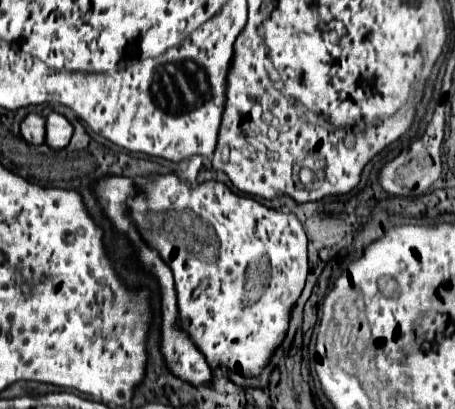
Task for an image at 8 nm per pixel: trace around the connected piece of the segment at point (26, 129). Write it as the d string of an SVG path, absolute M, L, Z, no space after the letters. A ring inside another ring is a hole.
M28 114L20 126L20 134L24 136L26 142L30 144L44 144L44 124L46 124L46 118L40 116L40 114Z

